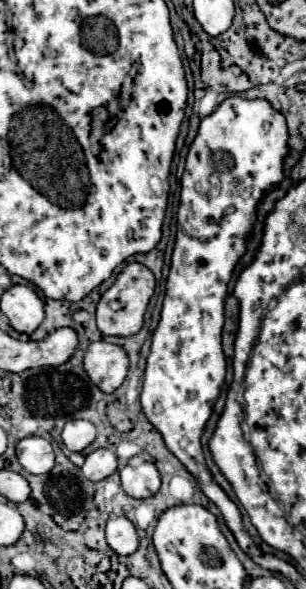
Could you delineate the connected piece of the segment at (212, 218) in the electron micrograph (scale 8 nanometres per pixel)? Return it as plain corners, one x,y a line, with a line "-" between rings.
231,96
221,106
201,120
199,132
189,146
185,172
181,178
181,198
177,210
177,238
171,256
171,270
167,276
167,290
161,308
159,326
153,332
151,354
147,356
147,368
143,374
143,394
141,406
147,420
161,432
167,448
183,462
183,466
197,478
205,496
209,496
215,506
221,510
229,530
239,542
241,550
251,556
251,560
259,566
265,564
265,558
257,544
251,540
247,532
243,532
241,512
227,498
227,494
217,486
211,472
205,466
205,458
201,452
201,434
203,426
211,416
211,406
219,396
219,390
225,380
225,356
221,350
221,328
223,328
223,304
227,294
227,284
231,280
233,268
241,254
245,252
245,238
255,222
255,208
261,196
283,180
283,158
287,154
287,122
283,122
283,114
271,108
267,100
245,100
239,96

